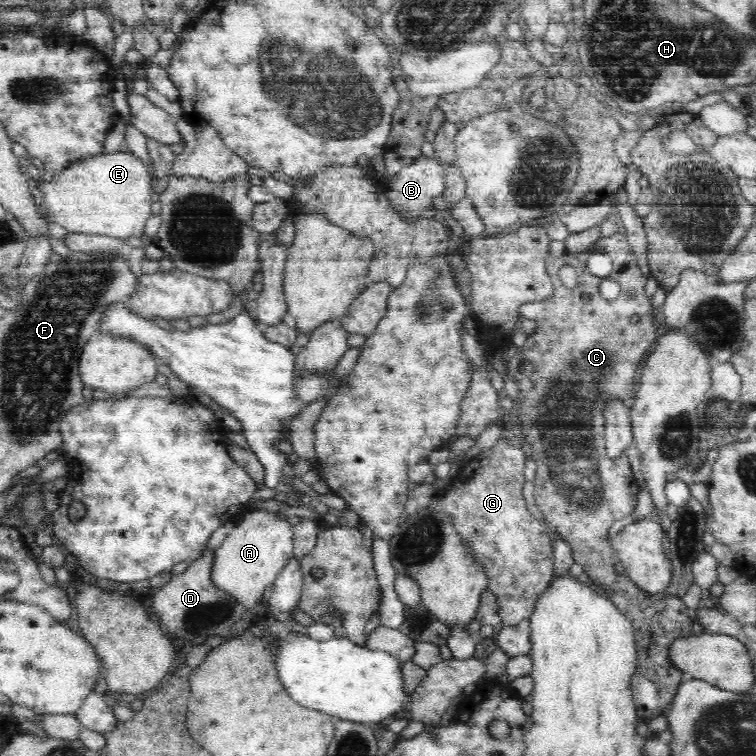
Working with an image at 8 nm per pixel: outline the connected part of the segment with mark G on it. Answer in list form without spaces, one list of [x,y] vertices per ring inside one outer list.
[[[502,435],[492,448],[485,449],[484,451],[480,451],[478,454],[471,456],[467,460],[467,463],[460,467],[460,471],[457,473],[456,477],[449,480],[446,490],[441,492],[442,495],[437,499],[434,499],[428,506],[429,510],[443,512],[444,514],[451,516],[454,530],[461,536],[462,541],[472,549],[471,554],[473,554],[473,558],[482,565],[484,574],[488,577],[487,590],[496,596],[499,614],[502,616],[500,627],[514,626],[514,624],[518,624],[519,622],[522,622],[522,620],[529,618],[531,612],[535,609],[536,601],[538,601],[539,596],[545,592],[554,575],[555,558],[553,557],[552,542],[550,542],[548,536],[543,533],[544,527],[532,517],[525,507],[524,497],[522,496],[525,482],[523,475],[524,469],[525,453],[522,451],[521,446],[515,447],[512,443],[508,443],[507,437]]]

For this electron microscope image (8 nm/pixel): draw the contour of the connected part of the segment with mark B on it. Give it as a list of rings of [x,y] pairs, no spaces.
[[[421,154],[411,164],[404,165],[402,170],[399,170],[384,185],[386,197],[388,197],[388,201],[396,209],[396,212],[400,213],[400,216],[406,217],[408,221],[419,220],[420,217],[424,217],[430,212],[429,208],[433,206],[432,198],[436,195],[443,194],[445,191],[442,164],[435,157],[428,158]]]

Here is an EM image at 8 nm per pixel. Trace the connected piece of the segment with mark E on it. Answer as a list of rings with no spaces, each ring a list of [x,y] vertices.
[[[119,149],[113,153],[106,153],[89,157],[72,166],[55,173],[50,181],[38,181],[37,185],[43,192],[41,206],[46,208],[55,224],[60,224],[69,232],[83,232],[84,234],[101,234],[117,239],[126,240],[130,236],[142,237],[147,229],[147,220],[152,216],[152,190],[148,167],[132,152]]]

